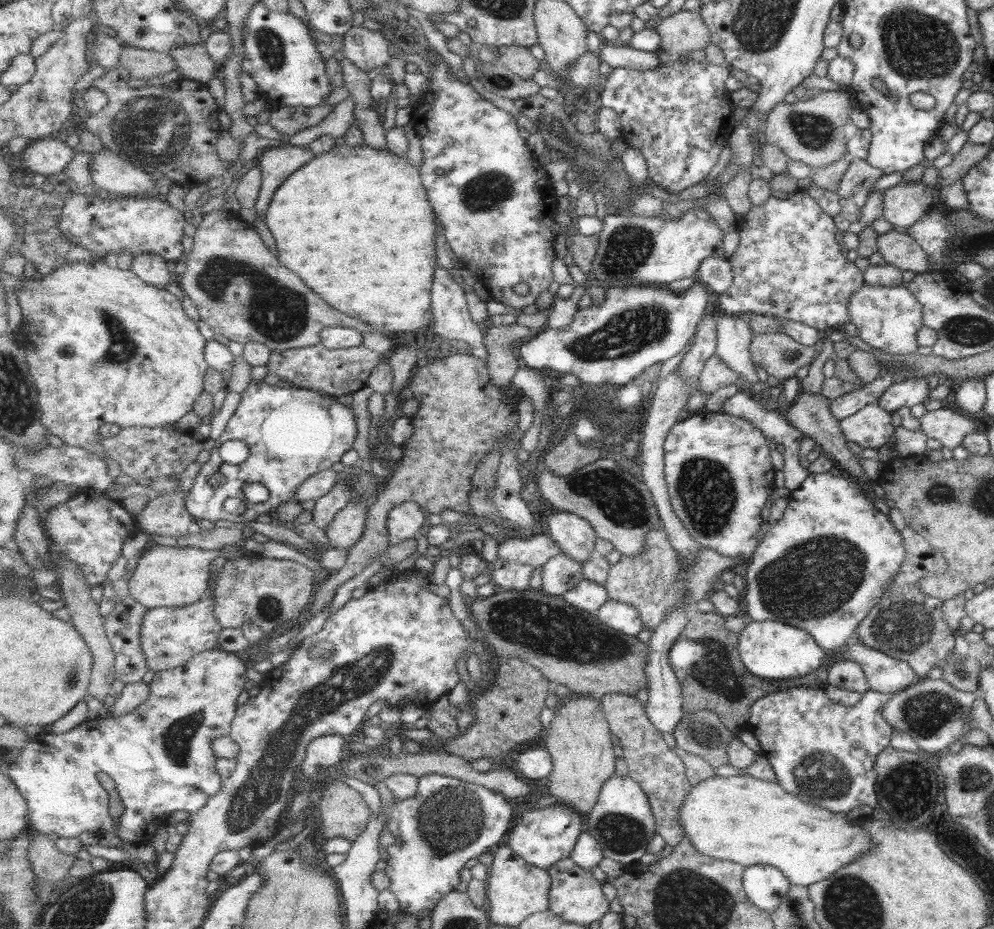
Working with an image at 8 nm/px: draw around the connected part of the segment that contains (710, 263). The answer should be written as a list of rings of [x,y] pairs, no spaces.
[[[709,257],[701,263],[695,279],[716,293],[724,293],[734,283],[734,269],[725,257]]]

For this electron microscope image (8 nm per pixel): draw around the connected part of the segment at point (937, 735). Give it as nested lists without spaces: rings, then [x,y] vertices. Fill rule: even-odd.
[[[925,676],[911,686],[893,693],[893,696],[882,704],[880,713],[892,729],[909,733],[918,750],[929,754],[960,746],[959,739],[970,731],[967,722],[975,698],[976,693],[955,690],[953,686],[944,682],[943,678],[930,680]]]

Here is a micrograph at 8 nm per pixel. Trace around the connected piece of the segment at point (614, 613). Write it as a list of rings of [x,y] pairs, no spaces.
[[[610,599],[597,614],[599,619],[609,625],[611,629],[629,636],[637,636],[639,632],[647,629],[643,618],[639,615],[639,609],[635,608],[633,604]]]

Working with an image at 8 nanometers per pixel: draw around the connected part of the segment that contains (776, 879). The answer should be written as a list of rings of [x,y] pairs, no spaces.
[[[766,864],[746,866],[744,884],[751,904],[768,913],[782,902],[790,888],[783,872]]]

